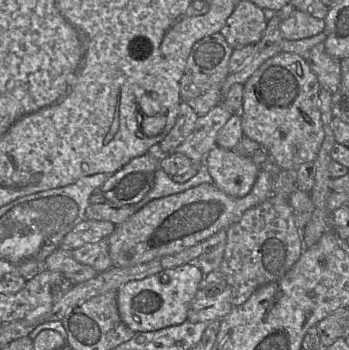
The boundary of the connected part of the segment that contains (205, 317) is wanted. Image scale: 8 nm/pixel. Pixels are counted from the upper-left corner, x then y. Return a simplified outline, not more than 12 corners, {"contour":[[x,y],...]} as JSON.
{"contour":[[229,285],[215,296],[199,289],[190,304],[192,323],[220,321],[232,308]]}

